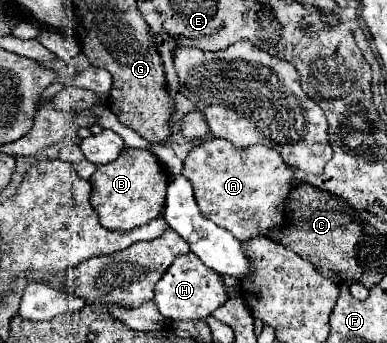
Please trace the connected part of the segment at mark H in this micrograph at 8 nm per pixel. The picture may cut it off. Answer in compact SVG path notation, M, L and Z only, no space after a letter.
M190 251L186 255L178 255L162 279L156 283L154 303L168 319L204 319L212 315L220 305L224 305L226 299L228 293L220 273L206 267L200 259L196 259L196 253Z

